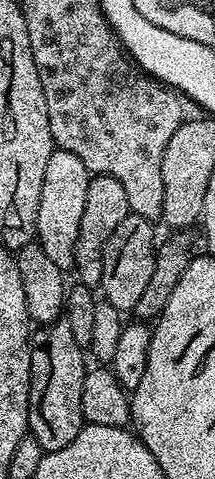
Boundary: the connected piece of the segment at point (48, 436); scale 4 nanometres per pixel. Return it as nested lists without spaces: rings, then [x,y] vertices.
[[[65,316],[39,325],[30,339],[30,425],[29,433],[40,443],[43,451],[59,450],[64,444],[72,444],[82,430],[84,419],[80,408],[80,396],[84,392],[84,380],[88,362],[84,348],[76,344],[72,336],[72,324]]]

